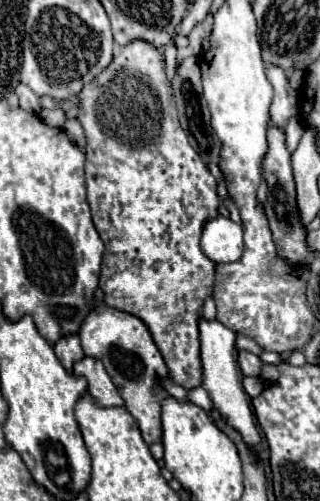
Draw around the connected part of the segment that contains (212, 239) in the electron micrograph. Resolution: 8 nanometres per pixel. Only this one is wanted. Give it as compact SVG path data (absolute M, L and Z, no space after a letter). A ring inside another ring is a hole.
M222 215L210 219L202 231L202 251L214 263L238 261L244 251L242 227Z

